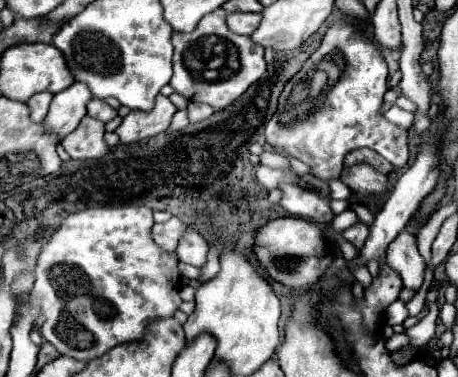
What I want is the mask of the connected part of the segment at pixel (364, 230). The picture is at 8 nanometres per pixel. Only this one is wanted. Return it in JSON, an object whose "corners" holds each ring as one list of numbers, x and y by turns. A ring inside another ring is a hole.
{"corners":[[357,222,357,224,353,224,351,228,347,228,347,230,343,232,343,236,345,236,345,240,349,240,355,248,361,248,361,244,365,244,365,240,367,240,367,236,369,236,369,226,365,226,363,222]]}

